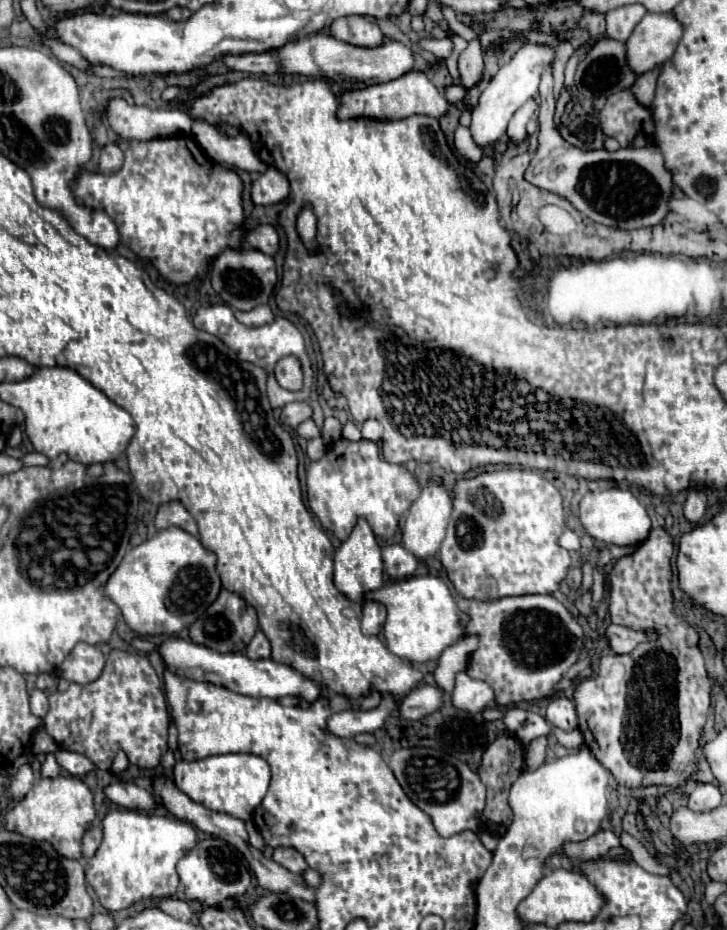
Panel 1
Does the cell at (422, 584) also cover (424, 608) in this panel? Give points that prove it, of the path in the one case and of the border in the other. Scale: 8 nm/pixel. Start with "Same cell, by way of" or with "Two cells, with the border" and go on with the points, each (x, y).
Same cell, by way of (422, 596)

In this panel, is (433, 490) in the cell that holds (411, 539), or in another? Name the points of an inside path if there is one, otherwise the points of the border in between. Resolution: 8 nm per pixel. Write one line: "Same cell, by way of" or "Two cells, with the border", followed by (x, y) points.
Same cell, by way of (433, 502)

